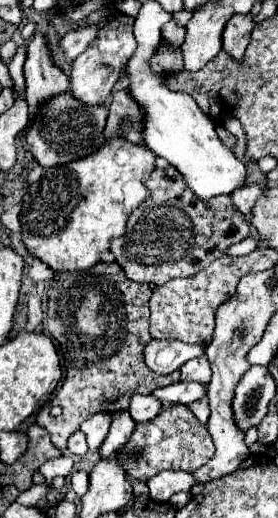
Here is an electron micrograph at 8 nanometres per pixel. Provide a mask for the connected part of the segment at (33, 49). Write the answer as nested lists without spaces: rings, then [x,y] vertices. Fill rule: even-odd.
[[[35,32],[29,46],[27,46],[27,60],[25,60],[25,82],[27,82],[27,104],[29,104],[29,118],[37,110],[37,104],[49,100],[49,96],[61,94],[69,90],[69,76],[53,62],[47,38],[41,32]]]

